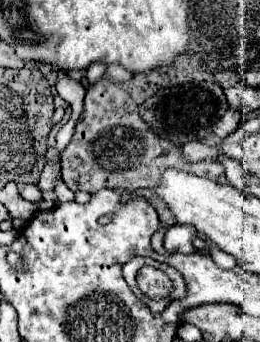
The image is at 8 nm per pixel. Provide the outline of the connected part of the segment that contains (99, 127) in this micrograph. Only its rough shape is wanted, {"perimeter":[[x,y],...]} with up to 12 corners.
{"perimeter":[[106,77],[90,85],[62,179],[72,191],[152,189],[170,167],[206,179]]}

